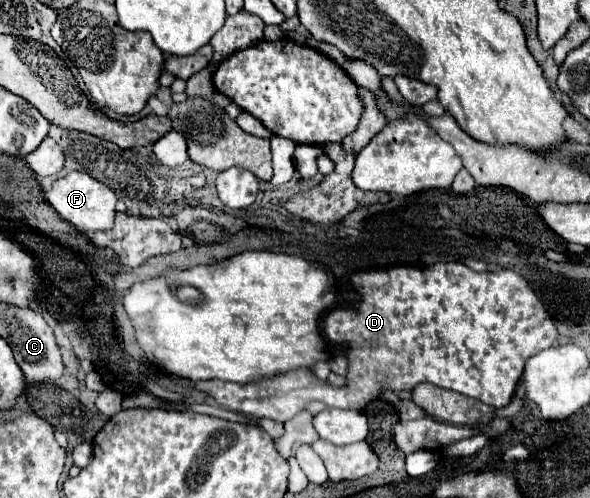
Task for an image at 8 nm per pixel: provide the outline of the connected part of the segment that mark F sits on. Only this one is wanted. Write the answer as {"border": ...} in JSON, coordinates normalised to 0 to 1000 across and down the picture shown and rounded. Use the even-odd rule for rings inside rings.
{"border":[[[119,345],[108,357],[98,357],[88,378],[78,386],[78,398],[85,406],[85,414],[119,450],[125,450],[136,466],[153,470],[163,462],[186,462],[193,450],[193,414],[197,414],[197,390],[176,373],[166,361],[156,361],[156,353],[142,349],[142,345]]]}

